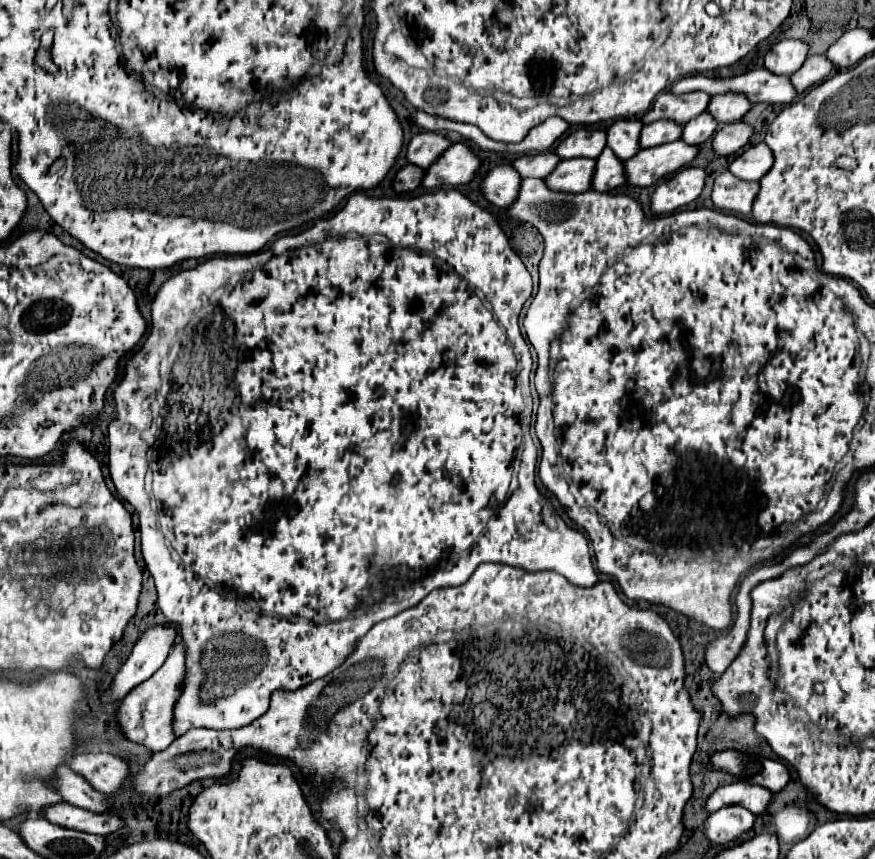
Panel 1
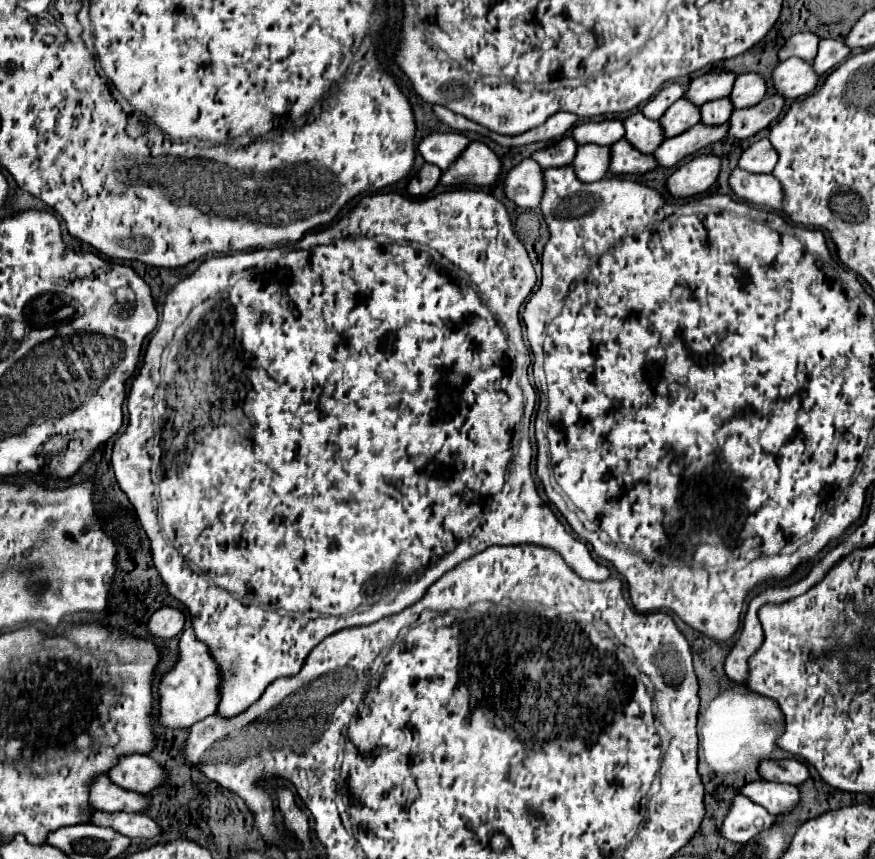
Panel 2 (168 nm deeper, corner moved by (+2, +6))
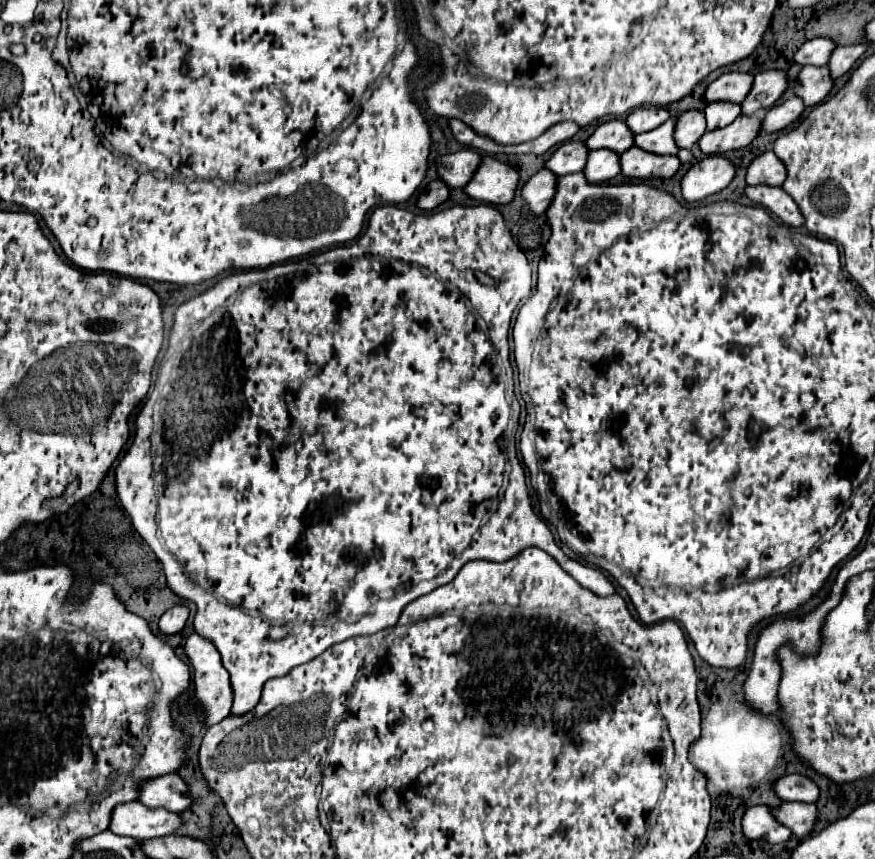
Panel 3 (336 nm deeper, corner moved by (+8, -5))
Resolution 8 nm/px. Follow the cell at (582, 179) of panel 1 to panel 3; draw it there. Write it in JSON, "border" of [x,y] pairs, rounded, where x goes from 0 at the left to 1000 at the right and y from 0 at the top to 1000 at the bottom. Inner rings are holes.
{"border":[[[681,173],[681,176],[674,176],[667,204],[674,213],[688,213],[688,211],[702,208],[704,204],[709,204],[709,199],[711,194],[709,194],[706,178],[697,173]]]}

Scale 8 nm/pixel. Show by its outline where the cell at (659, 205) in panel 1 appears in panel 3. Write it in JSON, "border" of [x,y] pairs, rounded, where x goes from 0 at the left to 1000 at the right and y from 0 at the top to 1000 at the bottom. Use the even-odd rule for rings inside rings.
{"border":[[[777,173],[774,182],[777,186],[791,186],[791,197],[779,208],[779,227],[786,236],[823,225],[841,204],[837,187],[823,180],[809,180],[802,187],[794,187],[790,175]]]}

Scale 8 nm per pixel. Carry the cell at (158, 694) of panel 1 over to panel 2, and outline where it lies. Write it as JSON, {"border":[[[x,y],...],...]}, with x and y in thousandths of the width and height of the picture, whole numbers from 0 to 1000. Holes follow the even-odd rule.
{"border":[[[213,731],[203,747],[203,764],[197,778],[183,789],[181,808],[183,808],[183,834],[181,841],[187,847],[217,847],[219,843],[233,838],[235,834],[247,829],[249,813],[249,775],[245,773],[235,750],[231,750],[219,731]]]}

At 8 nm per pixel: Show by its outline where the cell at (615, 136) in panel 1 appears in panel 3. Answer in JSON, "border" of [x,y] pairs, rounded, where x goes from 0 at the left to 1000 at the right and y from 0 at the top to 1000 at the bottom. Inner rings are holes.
{"border":[[[766,136],[761,143],[757,143],[754,148],[741,153],[741,155],[731,155],[725,159],[725,166],[736,173],[736,176],[745,176],[752,180],[775,180],[775,169],[770,166],[770,143],[773,136]]]}

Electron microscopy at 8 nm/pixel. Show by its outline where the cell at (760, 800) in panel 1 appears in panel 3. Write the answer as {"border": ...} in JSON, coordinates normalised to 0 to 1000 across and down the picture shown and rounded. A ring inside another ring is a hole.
{"border":[[[901,932],[887,939],[885,949],[894,960],[903,963],[905,970],[914,977],[923,974],[935,958],[935,939],[928,935],[912,935],[912,932],[903,935]]]}

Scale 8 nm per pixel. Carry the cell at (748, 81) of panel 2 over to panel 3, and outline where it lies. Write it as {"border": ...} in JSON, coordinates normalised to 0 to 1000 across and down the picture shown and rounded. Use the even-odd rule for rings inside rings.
{"border":[[[891,80],[871,83],[862,90],[862,101],[848,120],[850,134],[871,132],[873,127],[882,125],[901,104],[901,85]]]}

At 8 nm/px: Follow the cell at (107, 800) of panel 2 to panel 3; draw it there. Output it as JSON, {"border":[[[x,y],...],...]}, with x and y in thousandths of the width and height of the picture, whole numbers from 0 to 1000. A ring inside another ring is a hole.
{"border":[[[160,932],[135,937],[126,958],[128,970],[162,979],[197,972],[203,967],[203,963],[208,963],[208,951],[203,946],[190,942],[171,942]]]}

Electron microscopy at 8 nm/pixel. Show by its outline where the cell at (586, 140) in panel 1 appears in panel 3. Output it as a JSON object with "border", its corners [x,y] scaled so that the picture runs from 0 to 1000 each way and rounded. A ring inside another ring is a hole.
{"border":[[[699,139],[683,146],[683,150],[672,159],[670,169],[674,173],[699,173],[711,178],[725,169],[725,155],[711,139]]]}

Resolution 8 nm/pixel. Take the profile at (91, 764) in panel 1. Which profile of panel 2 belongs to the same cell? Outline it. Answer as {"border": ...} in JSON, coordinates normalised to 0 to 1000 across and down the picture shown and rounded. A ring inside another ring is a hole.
{"border":[[[146,878],[123,896],[123,906],[142,920],[167,924],[187,910],[190,899],[171,880]]]}

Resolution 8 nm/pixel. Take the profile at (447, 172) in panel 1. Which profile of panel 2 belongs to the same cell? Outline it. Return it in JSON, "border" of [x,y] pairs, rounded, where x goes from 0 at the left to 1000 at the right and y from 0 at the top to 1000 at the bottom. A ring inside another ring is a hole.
{"border":[[[537,165],[523,186],[505,200],[505,217],[560,217],[571,203],[571,186],[553,165]]]}

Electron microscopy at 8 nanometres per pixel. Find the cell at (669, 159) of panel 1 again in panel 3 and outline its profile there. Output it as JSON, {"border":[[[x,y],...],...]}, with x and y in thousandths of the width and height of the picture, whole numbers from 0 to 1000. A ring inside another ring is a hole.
{"border":[[[846,134],[843,139],[839,139],[839,143],[834,143],[827,150],[818,150],[818,153],[809,153],[800,164],[798,171],[802,173],[805,180],[823,180],[830,176],[839,176],[839,173],[848,173],[853,169],[857,169],[871,150],[871,139],[866,134]]]}

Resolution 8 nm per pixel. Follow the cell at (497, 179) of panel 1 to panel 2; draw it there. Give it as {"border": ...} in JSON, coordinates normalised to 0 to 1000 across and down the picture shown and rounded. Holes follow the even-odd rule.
{"border":[[[597,186],[587,193],[576,207],[576,226],[590,240],[613,242],[617,237],[617,226],[622,221],[619,214],[619,196],[610,186]]]}

